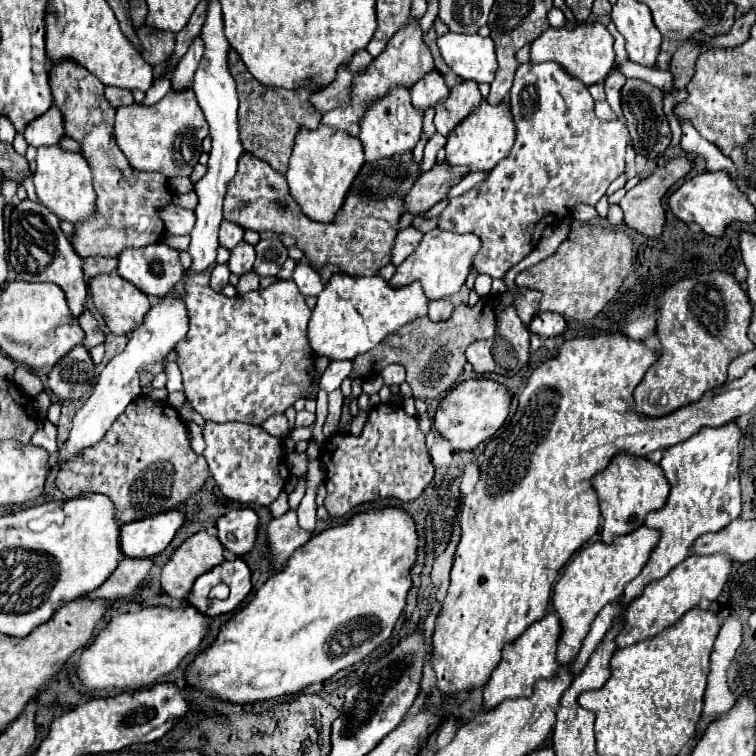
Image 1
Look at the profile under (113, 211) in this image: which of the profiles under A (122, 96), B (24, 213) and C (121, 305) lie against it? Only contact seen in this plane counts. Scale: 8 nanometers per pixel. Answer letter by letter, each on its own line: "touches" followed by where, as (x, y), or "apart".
A: touches (107, 100)
B: touches (75, 250)
C: apart

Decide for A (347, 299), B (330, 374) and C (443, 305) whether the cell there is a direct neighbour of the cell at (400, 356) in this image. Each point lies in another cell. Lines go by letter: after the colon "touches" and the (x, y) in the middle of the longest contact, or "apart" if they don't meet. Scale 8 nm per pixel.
A: touches (389, 335)
B: touches (350, 369)
C: touches (440, 321)

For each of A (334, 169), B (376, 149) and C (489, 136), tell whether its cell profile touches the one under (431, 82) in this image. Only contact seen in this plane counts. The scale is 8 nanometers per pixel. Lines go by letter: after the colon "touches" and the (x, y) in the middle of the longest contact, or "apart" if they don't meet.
A: apart
B: touches (413, 104)
C: apart

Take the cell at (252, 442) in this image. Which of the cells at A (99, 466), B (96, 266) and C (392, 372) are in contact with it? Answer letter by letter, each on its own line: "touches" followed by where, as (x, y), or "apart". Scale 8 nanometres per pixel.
A: touches (206, 464)
B: apart
C: apart

